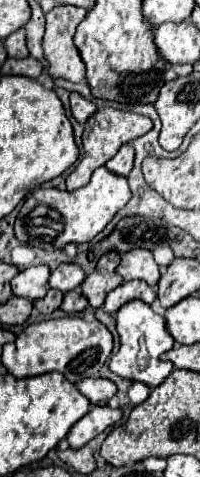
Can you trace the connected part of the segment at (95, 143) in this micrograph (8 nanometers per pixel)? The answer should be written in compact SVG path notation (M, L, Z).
M104 108L104 110L98 110L84 126L84 134L82 134L82 146L84 146L84 156L82 160L78 162L78 166L74 168L74 172L66 178L66 186L68 190L78 190L82 186L86 186L90 182L90 176L96 168L104 166L116 152L122 144L128 144L132 142L134 138L138 136L144 136L148 130L152 128L152 120L146 118L146 116L140 116L140 114L134 114L134 112L128 112L128 110L116 110L116 108Z

